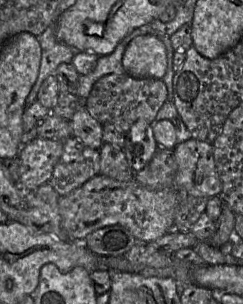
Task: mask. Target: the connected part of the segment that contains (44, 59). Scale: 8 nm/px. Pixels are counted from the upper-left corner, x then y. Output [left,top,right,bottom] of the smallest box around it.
[26,24,77,108]

